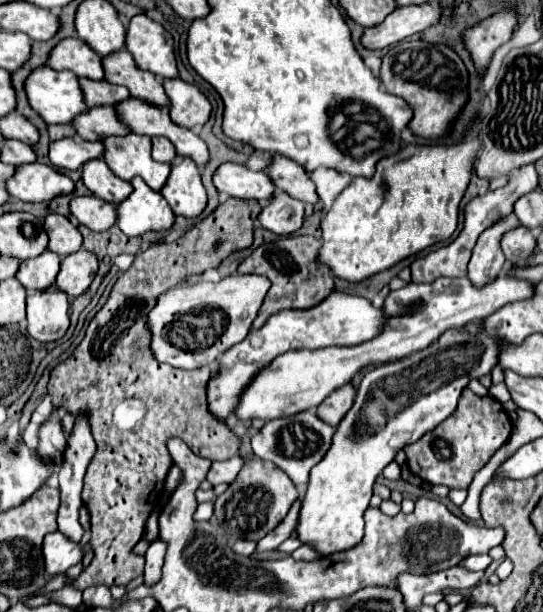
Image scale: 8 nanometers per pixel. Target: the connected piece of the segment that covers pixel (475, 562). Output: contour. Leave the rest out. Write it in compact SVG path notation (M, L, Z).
M474 555L474 557L464 559L464 563L460 563L460 565L468 567L468 569L480 569L480 571L486 571L486 569L490 567L490 563L492 563L492 557L490 557L490 555Z

